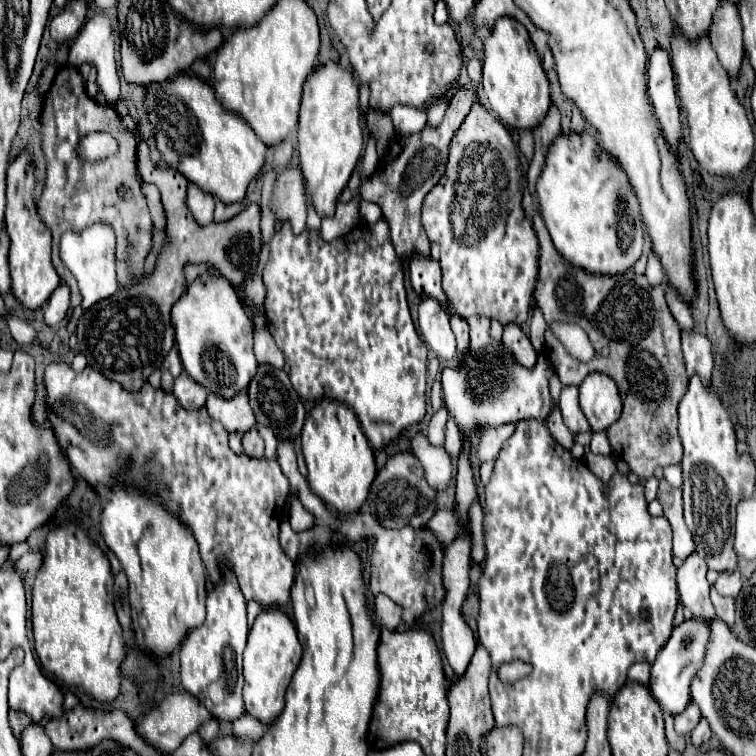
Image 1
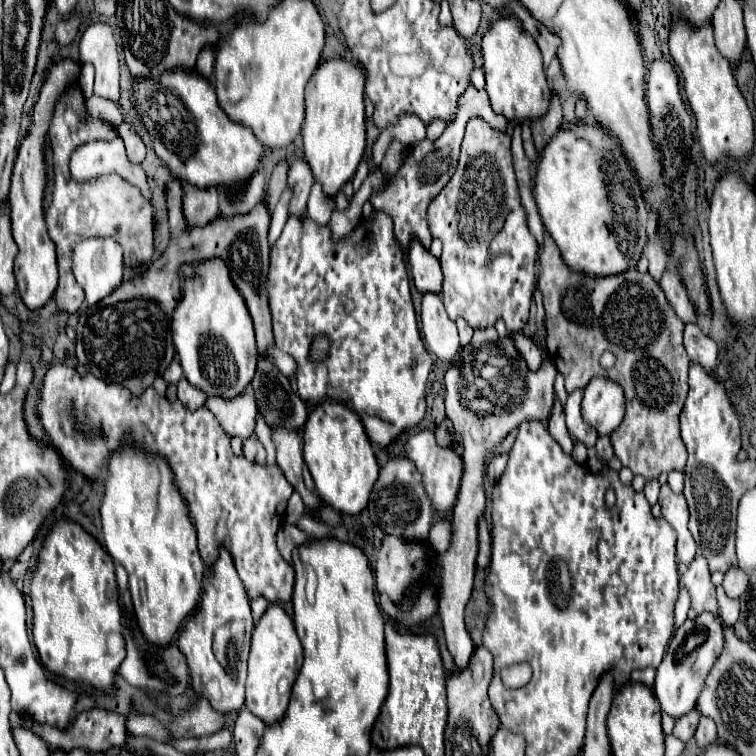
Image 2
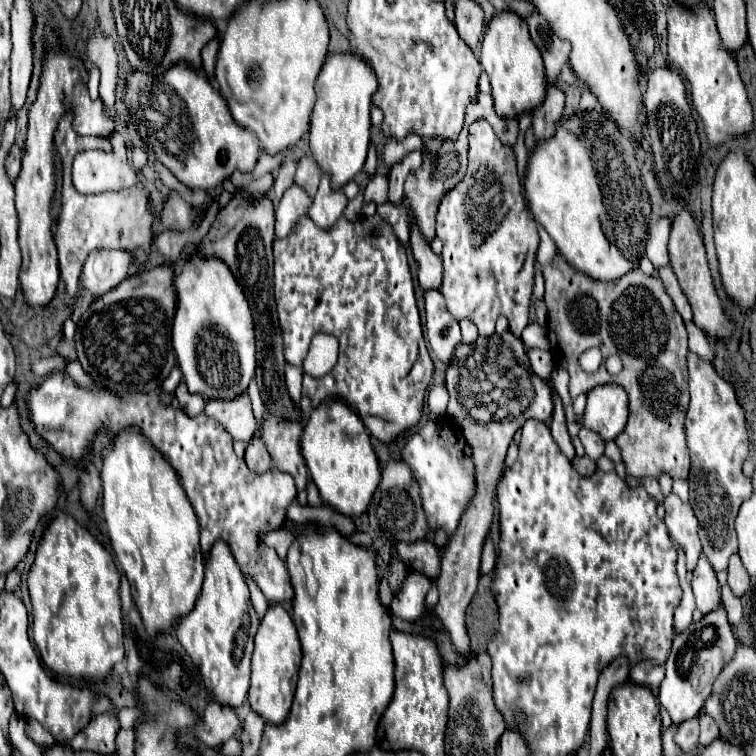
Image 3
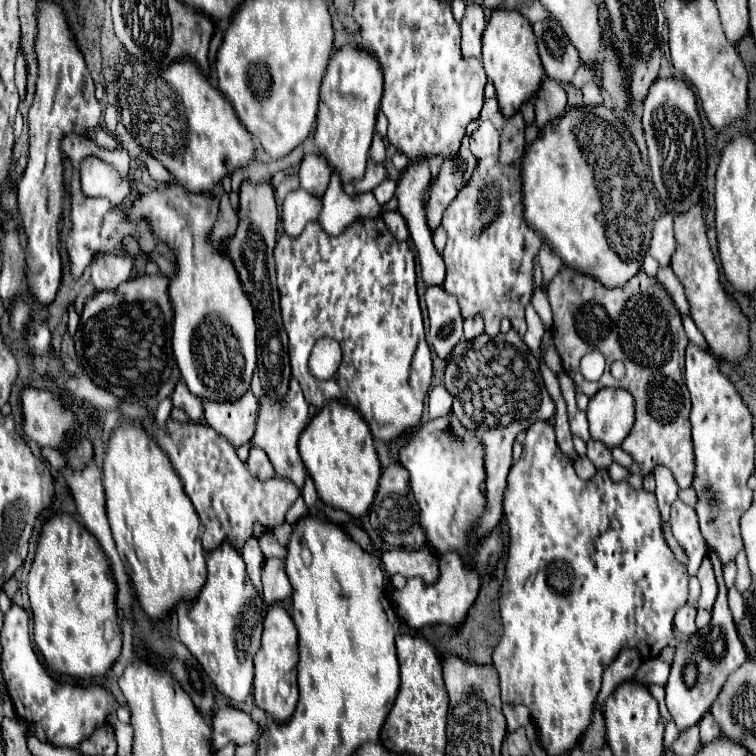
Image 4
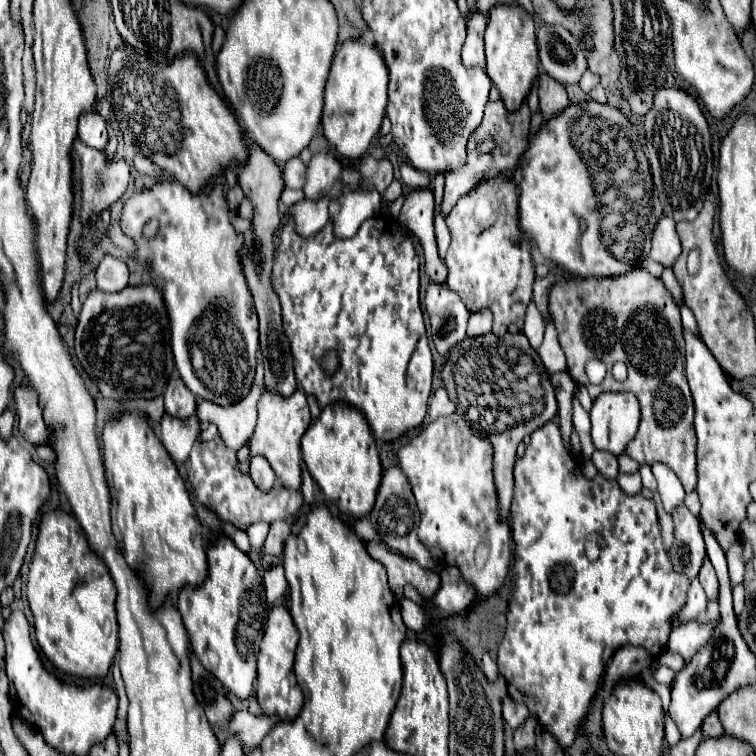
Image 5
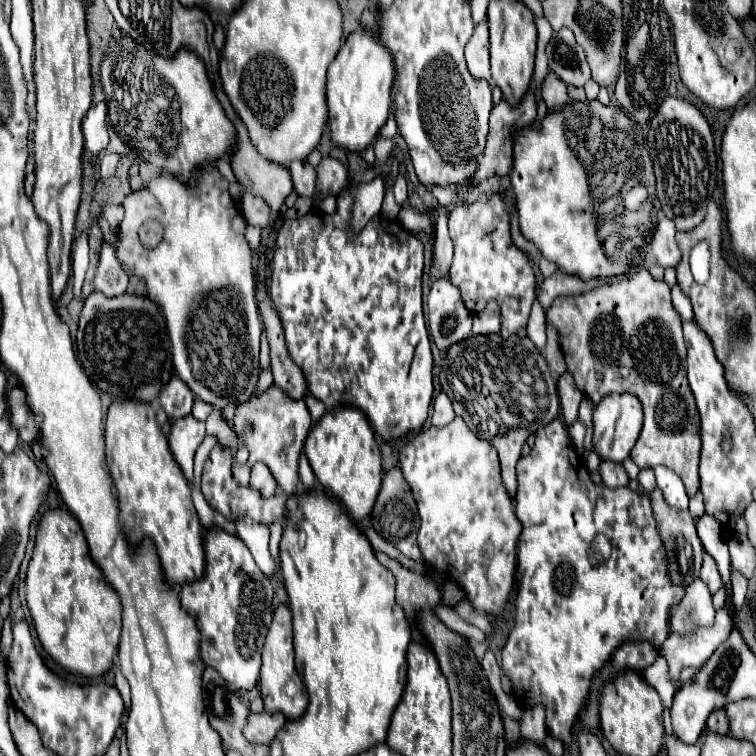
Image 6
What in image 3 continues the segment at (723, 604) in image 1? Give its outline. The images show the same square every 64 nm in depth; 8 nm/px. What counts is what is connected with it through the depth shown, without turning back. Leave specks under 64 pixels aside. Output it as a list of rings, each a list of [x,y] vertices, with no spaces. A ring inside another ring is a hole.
[[[722,586],[722,604],[728,612],[728,620],[732,626],[736,626],[742,618],[742,602],[738,596],[732,594],[732,590],[728,586]]]

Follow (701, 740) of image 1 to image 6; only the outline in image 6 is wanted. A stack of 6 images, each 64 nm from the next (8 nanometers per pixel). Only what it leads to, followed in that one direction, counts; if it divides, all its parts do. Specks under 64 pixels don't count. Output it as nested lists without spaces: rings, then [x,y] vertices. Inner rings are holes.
[[[724,708],[720,710],[714,710],[710,716],[708,716],[708,722],[706,722],[708,730],[710,732],[718,732],[718,734],[728,734],[728,718],[726,718],[726,712]]]

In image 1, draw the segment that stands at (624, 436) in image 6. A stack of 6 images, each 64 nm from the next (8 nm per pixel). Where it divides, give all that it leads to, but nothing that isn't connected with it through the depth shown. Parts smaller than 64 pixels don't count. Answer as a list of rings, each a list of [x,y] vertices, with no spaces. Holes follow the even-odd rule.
[[[594,372],[580,386],[580,408],[592,432],[604,432],[620,418],[622,400],[616,384],[608,376]]]

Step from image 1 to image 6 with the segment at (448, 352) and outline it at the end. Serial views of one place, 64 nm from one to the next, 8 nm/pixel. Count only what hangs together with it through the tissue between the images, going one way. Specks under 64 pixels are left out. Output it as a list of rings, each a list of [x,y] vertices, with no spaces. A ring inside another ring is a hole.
[[[438,280],[428,294],[428,324],[440,350],[472,334],[472,316],[460,296],[460,290],[448,280]]]

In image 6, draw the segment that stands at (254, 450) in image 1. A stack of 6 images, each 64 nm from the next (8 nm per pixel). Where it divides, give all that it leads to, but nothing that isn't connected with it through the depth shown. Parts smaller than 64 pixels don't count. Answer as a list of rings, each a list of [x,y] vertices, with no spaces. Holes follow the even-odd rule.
[[[254,464],[250,486],[256,488],[262,496],[274,496],[276,494],[276,480],[272,478],[270,470],[264,464]]]

